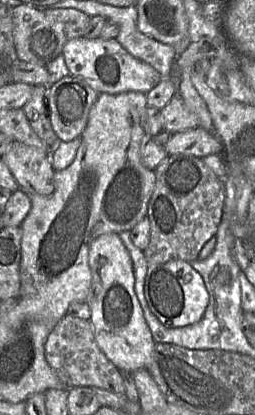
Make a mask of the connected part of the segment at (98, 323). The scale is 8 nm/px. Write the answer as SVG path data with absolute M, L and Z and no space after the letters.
M118 233L103 234L91 242L89 268L92 280L86 301L91 310L89 321L96 343L123 373L133 374L138 369L148 369L155 341L134 291L132 259Z

